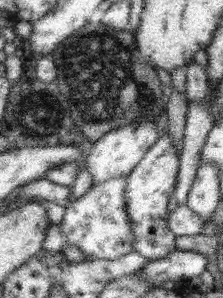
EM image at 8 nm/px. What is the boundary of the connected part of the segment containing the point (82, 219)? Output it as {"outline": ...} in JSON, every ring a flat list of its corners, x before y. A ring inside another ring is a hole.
{"outline":[[127,175,110,178,106,182,92,184,87,192,80,196,72,207,67,207,64,211,62,221,58,224,62,237,67,244,76,244,85,254,86,258,96,259,118,259,134,251,131,230,131,219,127,214,127,200,124,199,124,191,127,189]]}

